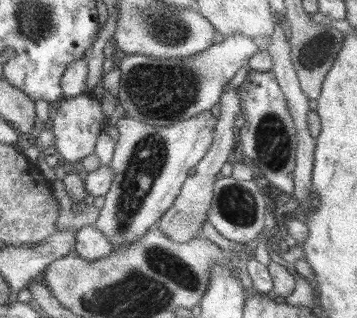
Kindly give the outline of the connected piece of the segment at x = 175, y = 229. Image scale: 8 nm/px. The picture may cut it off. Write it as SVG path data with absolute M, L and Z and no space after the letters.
M227 86L228 90L220 96L221 115L217 119L214 130L214 139L208 148L207 154L196 164L195 172L185 179L180 193L171 205L171 208L159 219L157 228L173 242L190 242L192 238L202 235L201 225L207 222L207 214L214 195L214 184L217 174L221 172L223 164L231 157L237 155L237 143L235 142L235 120L241 112L238 90Z

